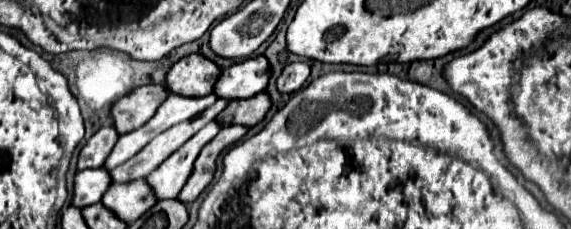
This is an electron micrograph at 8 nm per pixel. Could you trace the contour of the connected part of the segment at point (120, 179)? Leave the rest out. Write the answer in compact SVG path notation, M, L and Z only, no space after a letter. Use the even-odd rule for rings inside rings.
M217 99L209 109L205 109L205 113L161 133L161 137L145 145L145 149L141 149L137 157L131 157L129 161L125 161L125 165L119 165L117 169L111 171L113 183L125 183L125 181L147 177L149 173L153 173L169 155L173 155L183 143L187 143L201 127L213 121L227 105L229 105L229 99Z

